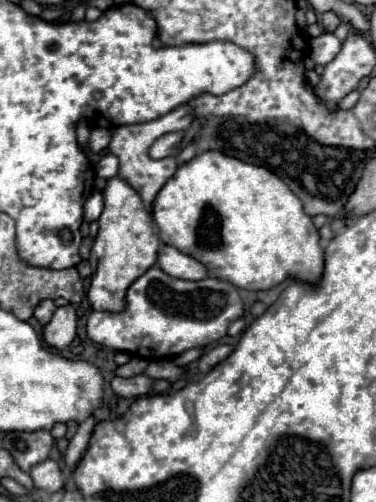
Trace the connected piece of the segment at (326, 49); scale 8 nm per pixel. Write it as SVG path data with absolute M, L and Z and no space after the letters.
M323 33L315 39L309 39L309 57L317 65L327 65L339 53L339 39L333 33Z

